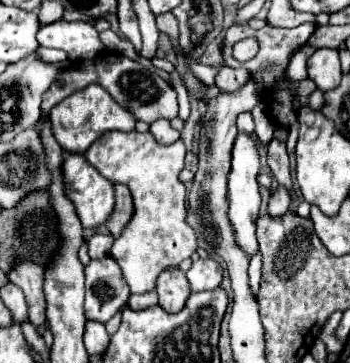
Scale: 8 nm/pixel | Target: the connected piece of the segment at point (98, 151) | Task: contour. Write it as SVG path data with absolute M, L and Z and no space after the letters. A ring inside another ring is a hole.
M108 131L98 141L94 141L84 153L86 161L94 169L98 169L100 175L104 175L112 183L124 183L132 191L134 205L136 205L134 217L110 249L110 257L120 265L132 293L152 291L156 287L156 277L164 269L178 267L184 259L190 259L198 249L196 233L186 223L186 189L184 189L184 183L178 179L178 173L184 169L184 155L186 155L186 145L182 143L182 139L170 145L160 145L152 133L138 133L138 131L132 131L132 133Z

